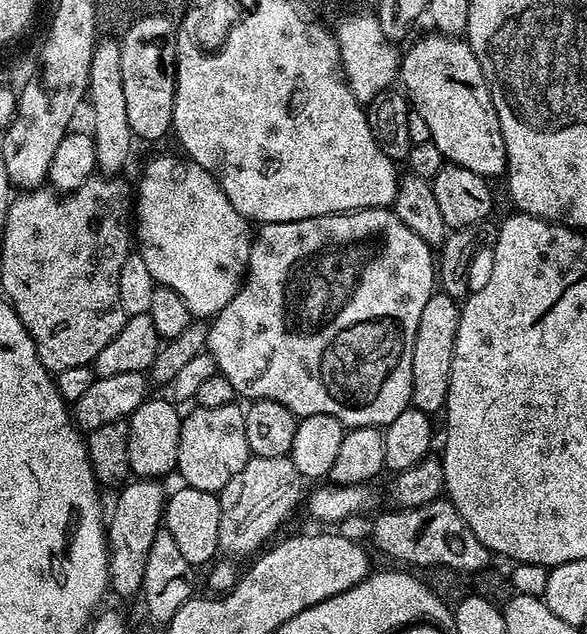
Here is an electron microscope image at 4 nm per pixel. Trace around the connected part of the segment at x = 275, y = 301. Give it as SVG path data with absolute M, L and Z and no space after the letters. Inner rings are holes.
M371 207L365 211L349 211L342 215L319 215L302 221L266 223L255 232L252 252L248 262L248 274L240 284L240 292L207 324L207 354L214 357L216 370L234 385L237 396L244 401L269 399L286 405L298 417L314 413L330 413L338 417L345 428L385 428L398 413L402 413L412 402L412 350L414 337L418 333L418 317L426 309L426 301L438 287L438 263L433 248L429 247L418 233L413 233L402 221L398 221L395 210L386 207Z

